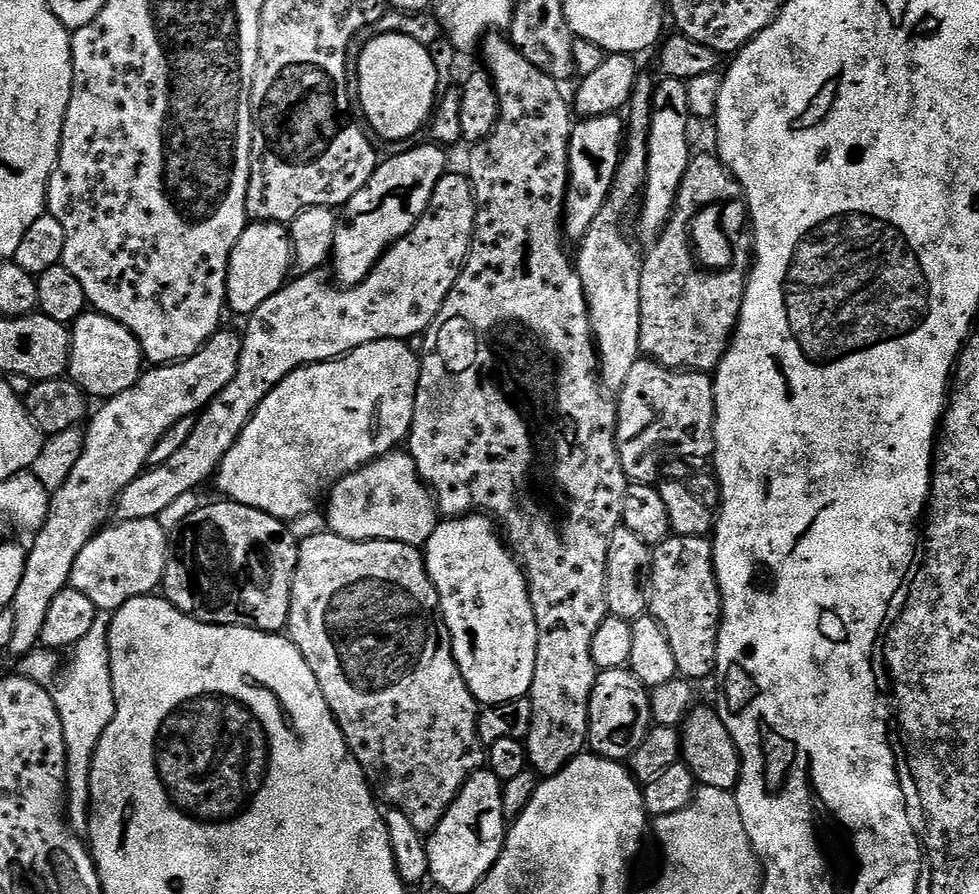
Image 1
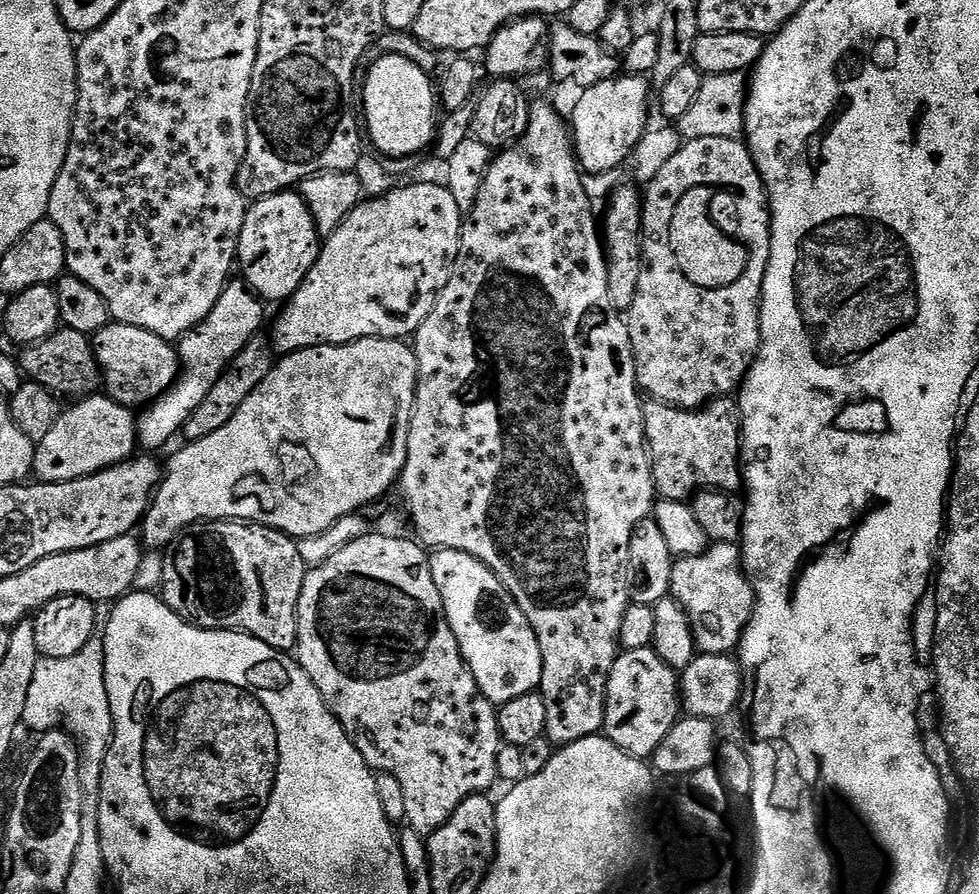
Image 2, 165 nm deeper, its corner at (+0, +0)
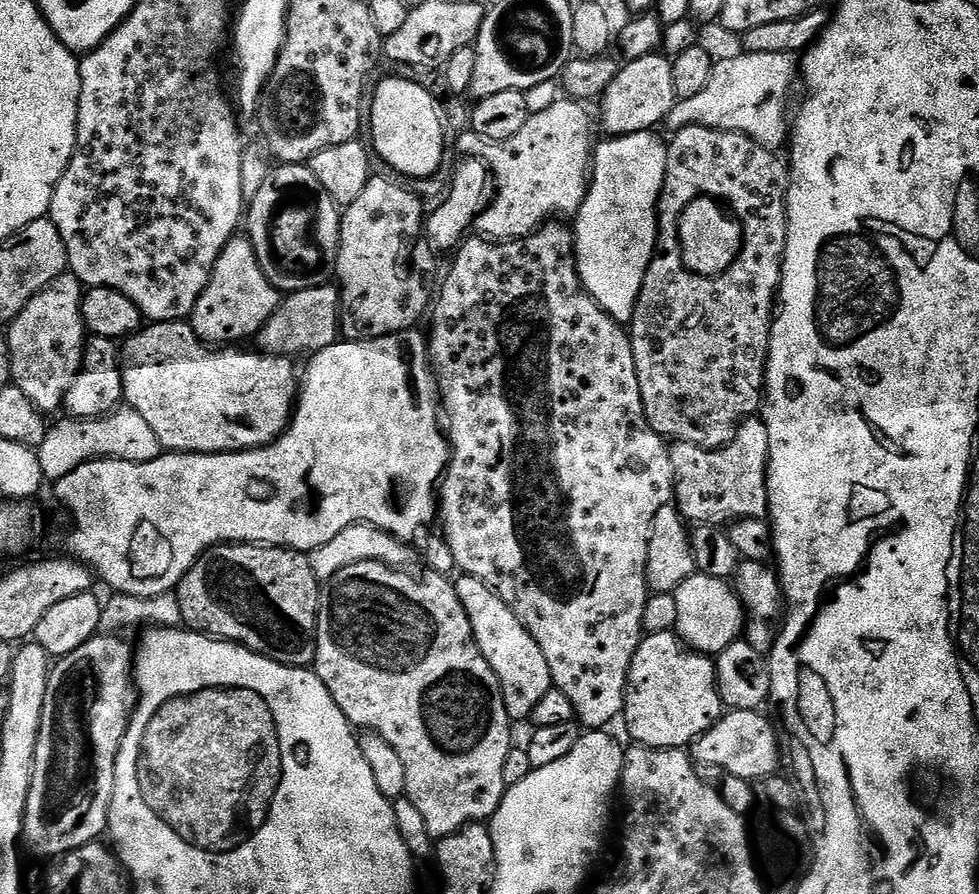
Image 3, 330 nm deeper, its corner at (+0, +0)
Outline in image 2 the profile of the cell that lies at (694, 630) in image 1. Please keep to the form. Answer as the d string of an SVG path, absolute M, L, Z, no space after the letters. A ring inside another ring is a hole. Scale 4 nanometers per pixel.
M709 543L702 554L681 556L673 563L671 597L679 602L692 623L697 649L705 656L726 656L740 646L756 605L752 583L744 575L739 543Z

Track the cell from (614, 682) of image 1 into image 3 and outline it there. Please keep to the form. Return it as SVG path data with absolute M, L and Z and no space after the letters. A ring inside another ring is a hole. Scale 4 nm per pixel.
M675 631L654 632L641 639L628 671L628 689L624 699L622 724L628 727L637 745L646 748L687 749L696 737L720 721L726 709L720 701L716 685L716 666L713 657L694 652L683 643Z

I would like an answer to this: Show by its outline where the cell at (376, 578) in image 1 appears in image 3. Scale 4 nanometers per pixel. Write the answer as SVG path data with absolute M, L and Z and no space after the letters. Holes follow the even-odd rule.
M358 562L354 566L346 566L346 570L338 570L338 574L334 574L334 578L330 578L320 589L314 671L316 677L326 686L326 690L330 690L334 702L340 707L349 724L360 730L377 732L382 738L386 738L386 742L390 742L390 746L398 750L398 758L402 758L402 766L406 766L404 796L414 802L414 807L422 813L428 833L433 838L443 838L454 834L467 824L491 821L498 810L506 791L502 766L506 766L506 758L514 746L514 724L508 718L498 678L476 644L470 618L458 598L455 583L436 572L428 572L425 576L411 576L412 574L411 571L391 568L378 562Z

